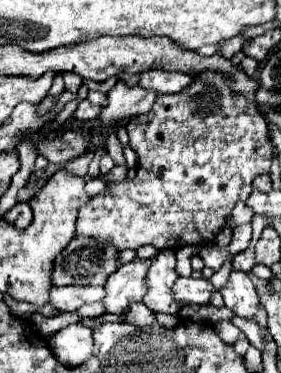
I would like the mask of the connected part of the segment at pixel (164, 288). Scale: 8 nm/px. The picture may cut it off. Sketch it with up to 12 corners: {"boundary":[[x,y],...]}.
{"boundary":[[158,252],[146,274],[142,302],[166,314],[180,306],[172,298],[174,252]]}

